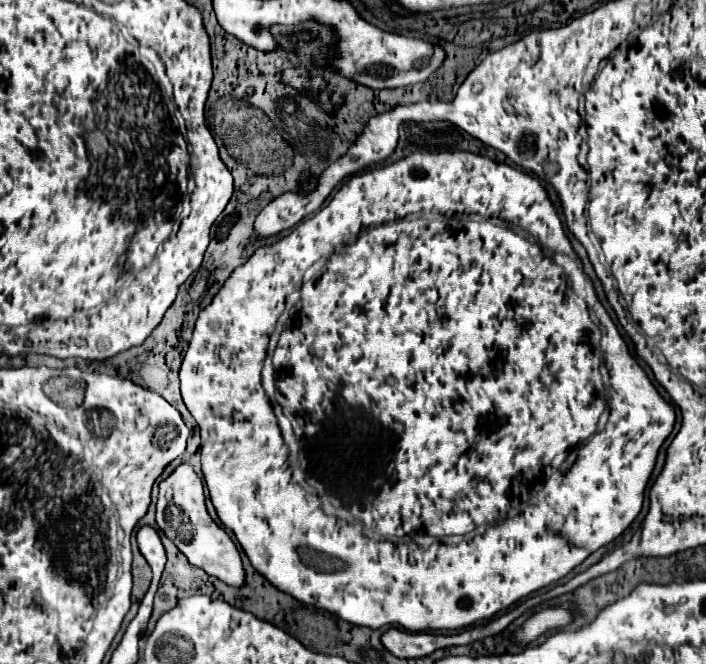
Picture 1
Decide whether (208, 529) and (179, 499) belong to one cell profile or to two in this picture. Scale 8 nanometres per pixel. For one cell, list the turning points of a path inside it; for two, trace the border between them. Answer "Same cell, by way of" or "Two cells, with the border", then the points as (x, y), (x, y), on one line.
Same cell, by way of (199, 523)

